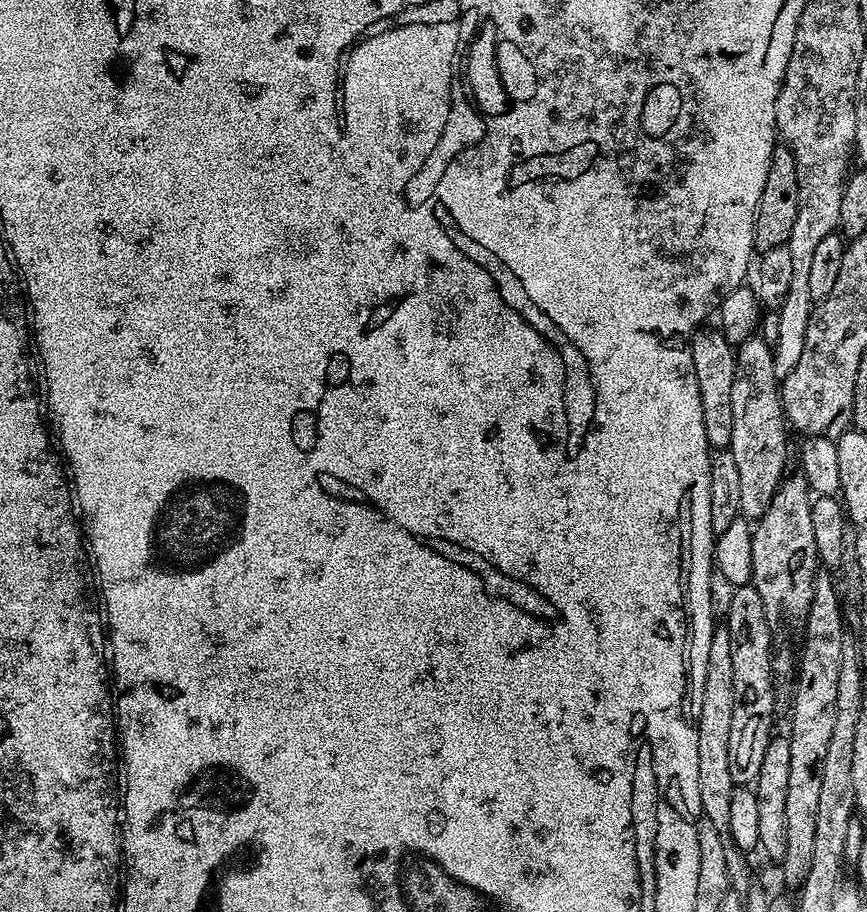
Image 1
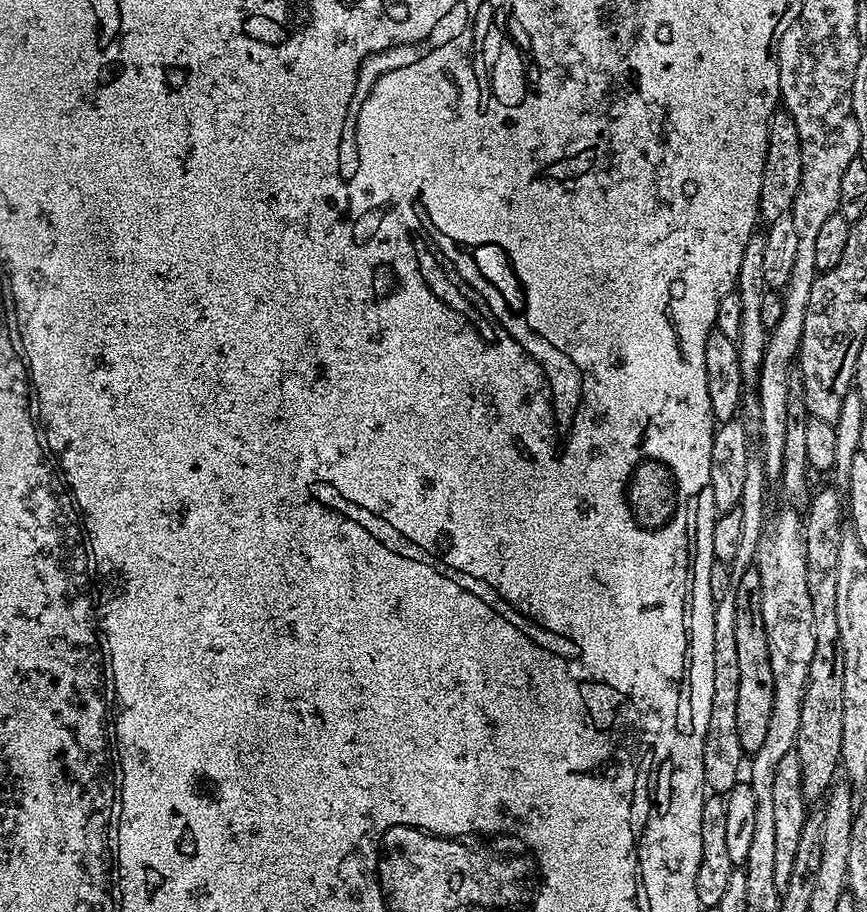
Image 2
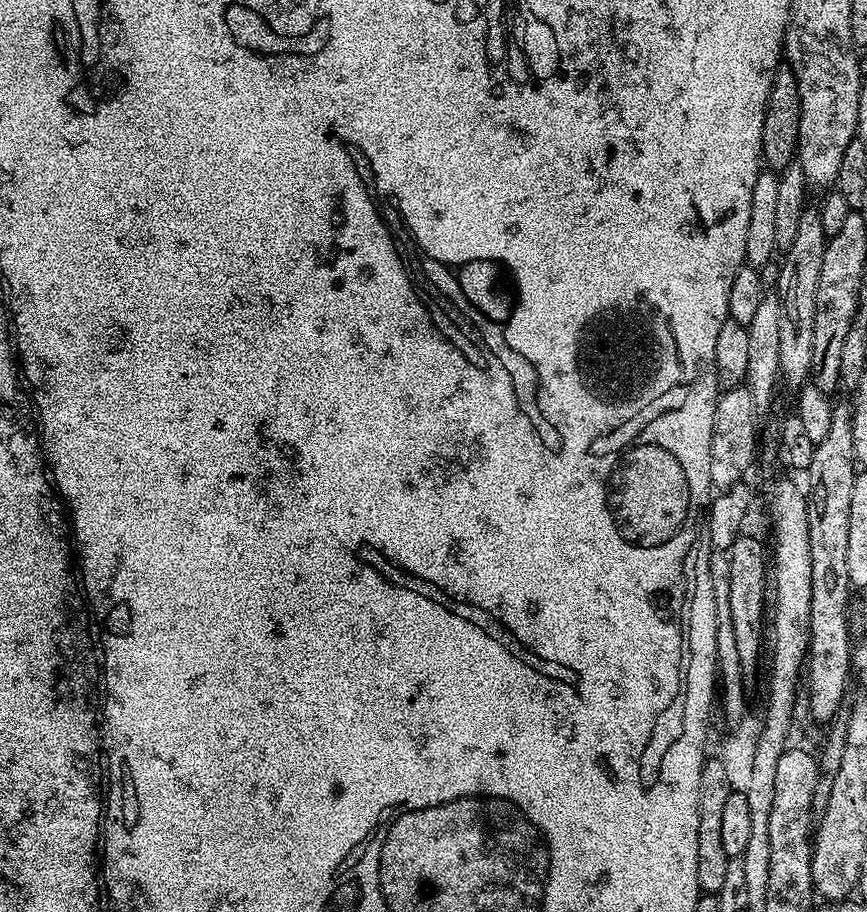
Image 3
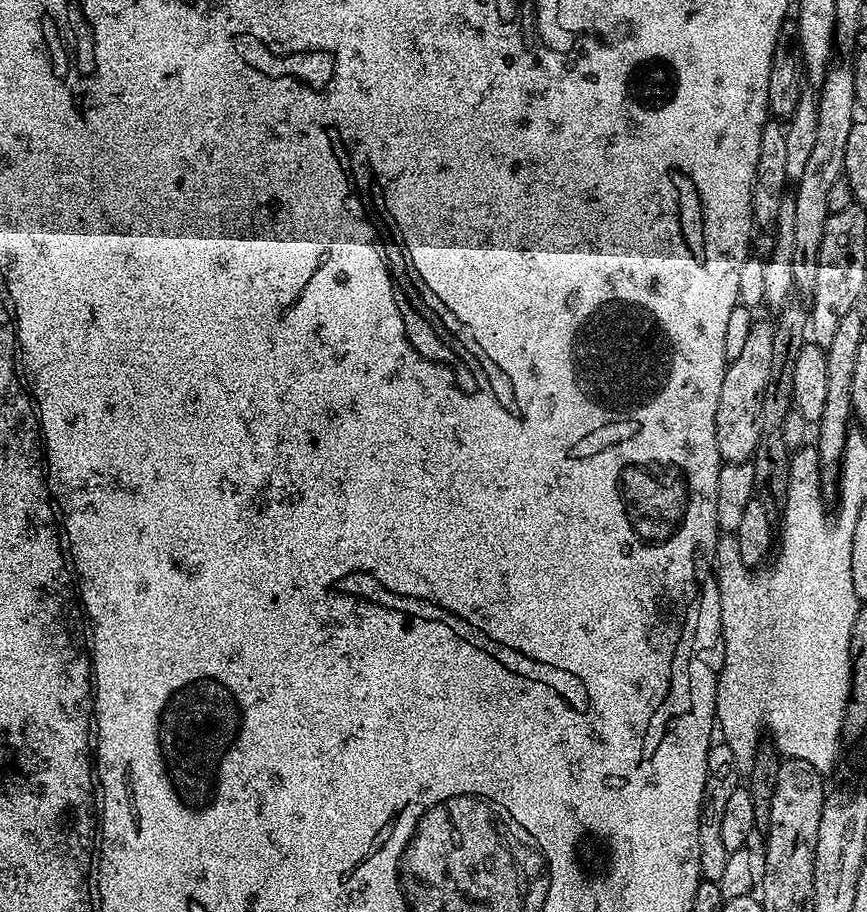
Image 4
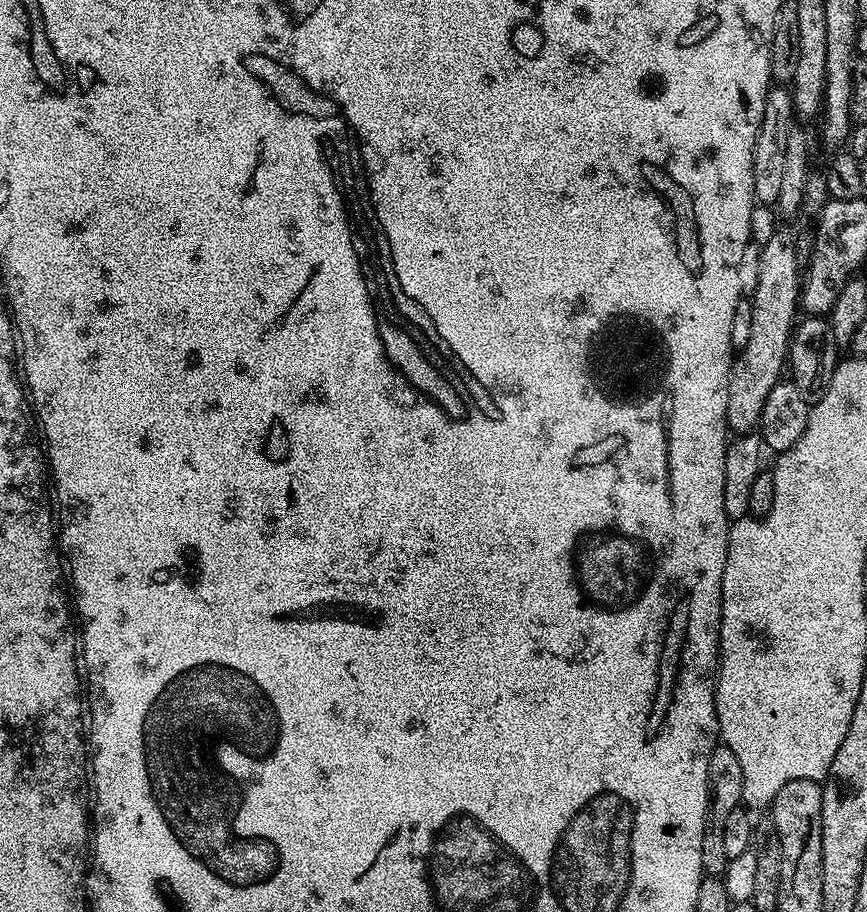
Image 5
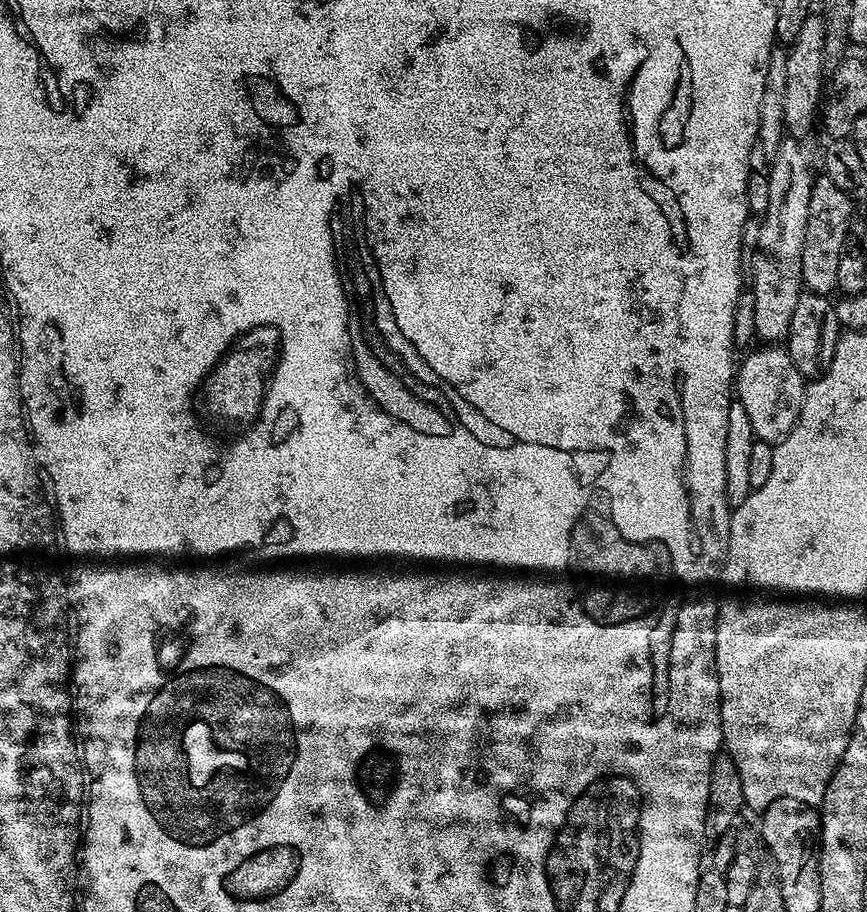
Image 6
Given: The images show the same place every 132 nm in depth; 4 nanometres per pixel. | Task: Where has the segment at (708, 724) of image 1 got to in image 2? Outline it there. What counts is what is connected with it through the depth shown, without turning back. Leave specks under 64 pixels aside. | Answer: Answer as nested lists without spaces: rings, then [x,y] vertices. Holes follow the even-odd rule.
[[[726,588],[725,597],[718,600],[714,614],[714,689],[710,704],[709,725],[703,739],[703,774],[705,785],[716,794],[728,793],[737,782],[738,766],[744,761],[744,753],[738,737],[738,687],[739,657],[735,643],[735,595]]]

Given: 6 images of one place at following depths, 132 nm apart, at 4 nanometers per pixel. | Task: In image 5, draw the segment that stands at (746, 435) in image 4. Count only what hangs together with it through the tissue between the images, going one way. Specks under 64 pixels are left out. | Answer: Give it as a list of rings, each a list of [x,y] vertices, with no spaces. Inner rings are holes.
[[[776,234],[760,249],[758,290],[751,296],[754,318],[750,322],[750,342],[735,353],[732,372],[728,376],[726,418],[729,429],[736,434],[748,434],[759,425],[766,394],[781,383],[780,371],[785,371],[788,343],[792,341],[797,323],[802,274],[795,262],[793,241]]]

